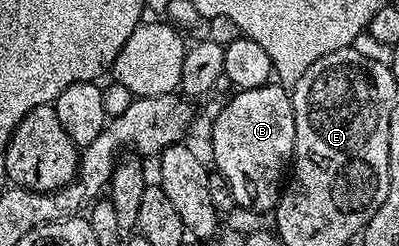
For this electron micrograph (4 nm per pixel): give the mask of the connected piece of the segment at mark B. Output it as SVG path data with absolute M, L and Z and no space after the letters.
M269 83L254 90L239 89L234 95L219 111L214 130L210 133L210 145L214 148L213 168L230 184L234 204L239 210L251 209L254 213L269 214L278 203L284 188L282 176L285 173L287 176L294 156L294 103L291 94L278 83Z

